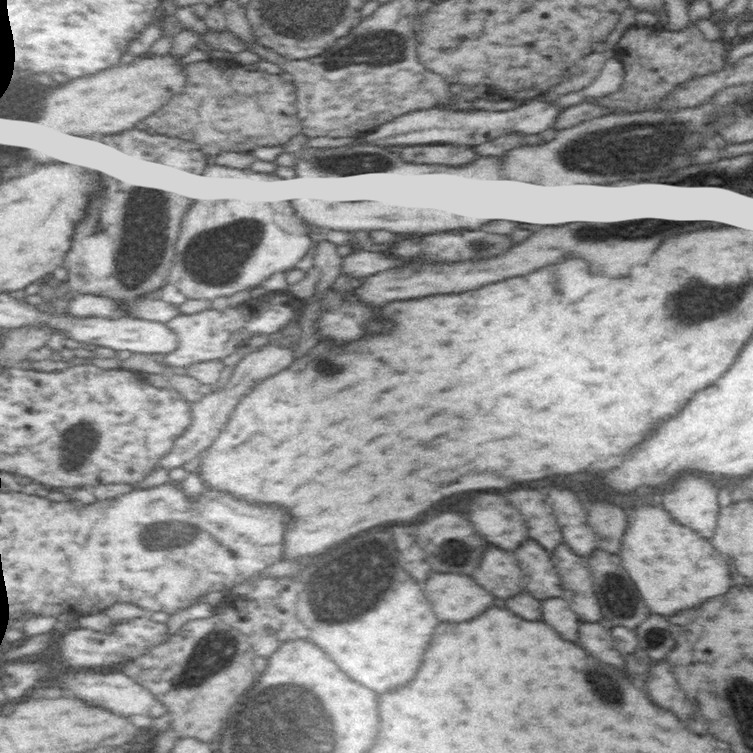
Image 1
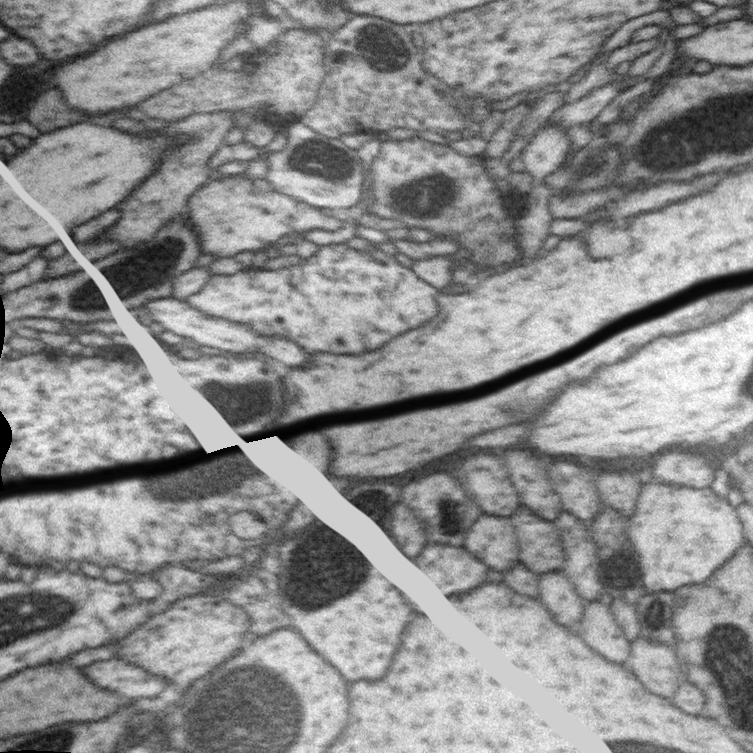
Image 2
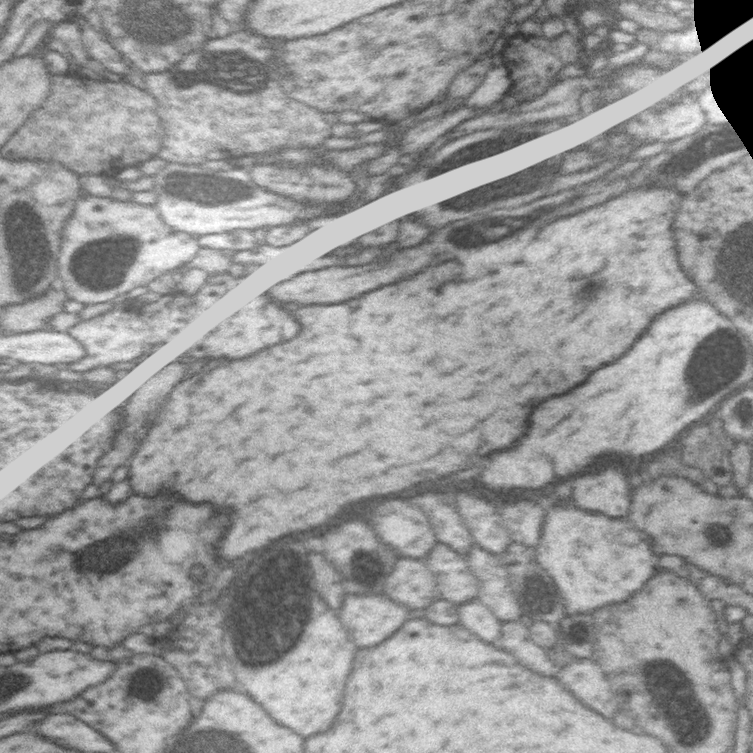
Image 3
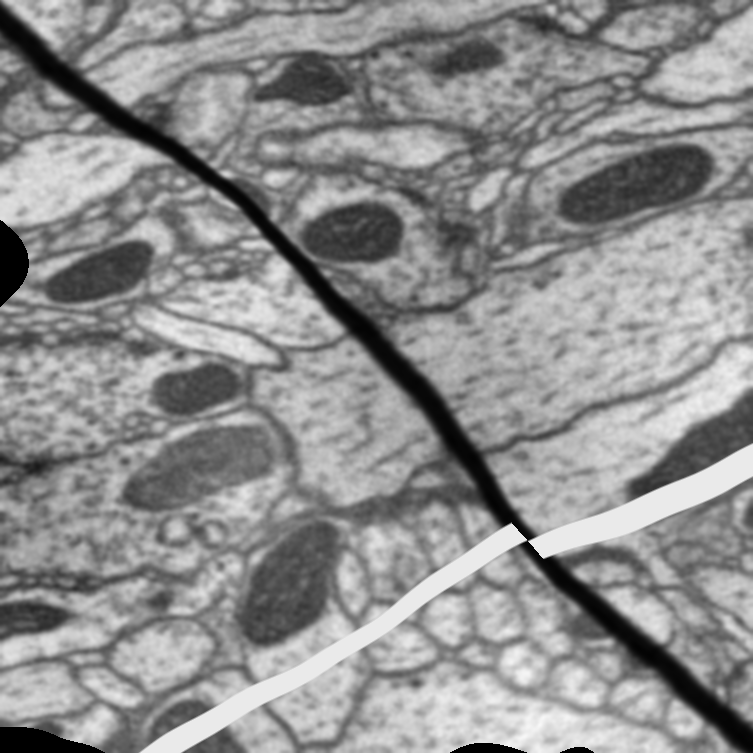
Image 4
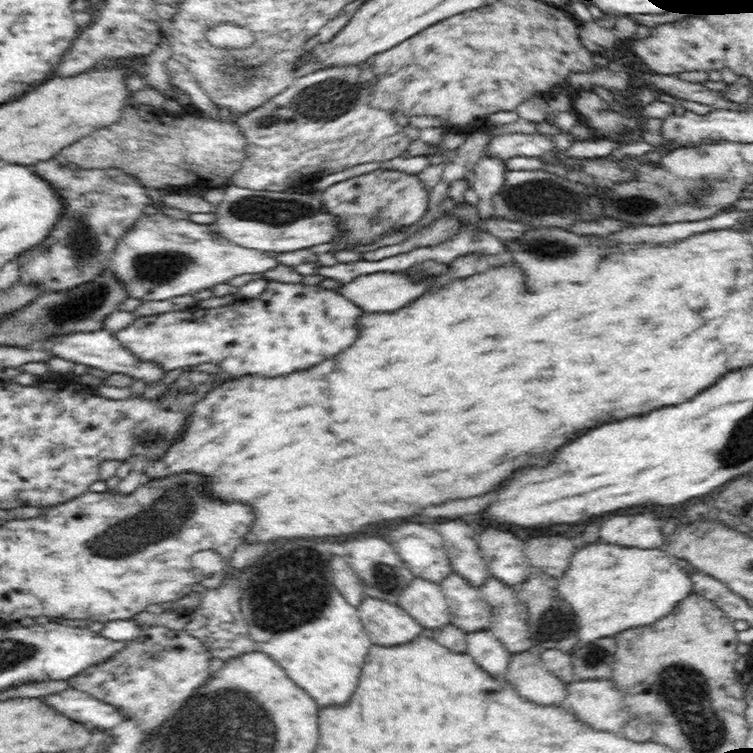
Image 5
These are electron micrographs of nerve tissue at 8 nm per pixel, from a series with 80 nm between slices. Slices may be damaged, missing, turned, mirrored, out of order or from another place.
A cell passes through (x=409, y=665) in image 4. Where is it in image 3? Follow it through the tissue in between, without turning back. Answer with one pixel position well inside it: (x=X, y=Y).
(x=369, y=620)

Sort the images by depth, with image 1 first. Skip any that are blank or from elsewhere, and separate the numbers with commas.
1, 3, 5, 2, 4

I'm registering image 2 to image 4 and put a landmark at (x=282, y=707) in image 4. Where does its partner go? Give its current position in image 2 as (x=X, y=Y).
(x=329, y=653)

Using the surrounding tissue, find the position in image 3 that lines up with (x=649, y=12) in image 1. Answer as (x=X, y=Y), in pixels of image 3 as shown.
(x=524, y=15)

